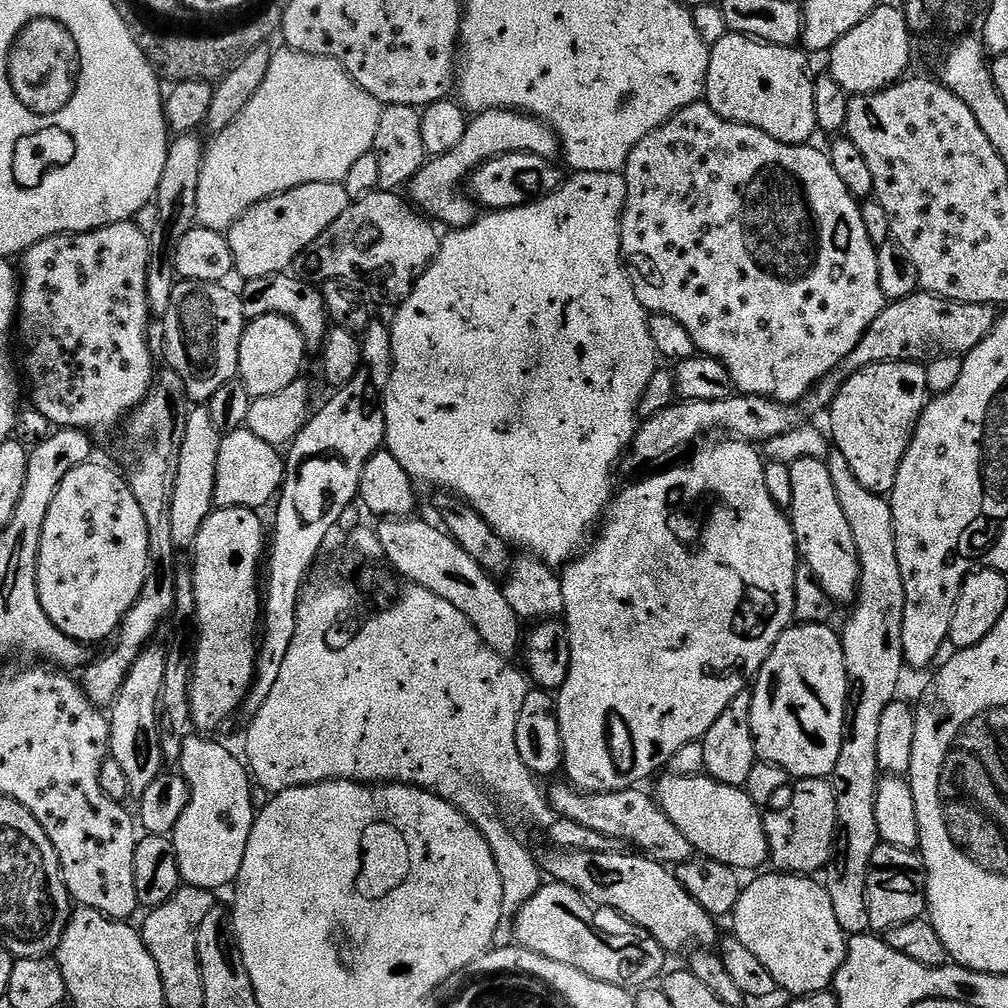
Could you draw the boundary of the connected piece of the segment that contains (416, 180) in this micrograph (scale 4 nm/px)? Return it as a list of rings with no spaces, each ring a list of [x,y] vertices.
[[[497,110],[473,115],[468,121],[463,142],[452,152],[429,159],[413,176],[410,185],[411,203],[425,217],[449,224],[447,226],[449,229],[470,227],[478,219],[478,205],[475,199],[467,195],[464,197],[460,193],[460,179],[464,175],[465,179],[485,160],[491,160],[493,156],[502,156],[506,152],[532,152],[536,156],[555,157],[555,152],[558,152],[556,133],[543,120],[538,120],[534,116],[525,116],[522,112]]]

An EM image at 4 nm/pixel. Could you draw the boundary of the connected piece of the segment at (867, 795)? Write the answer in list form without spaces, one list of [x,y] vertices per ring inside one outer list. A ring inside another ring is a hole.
[[[829,451],[826,463],[838,494],[838,502],[842,506],[842,514],[846,514],[846,522],[850,522],[854,546],[860,559],[860,586],[851,605],[852,613],[842,627],[840,637],[844,647],[850,699],[842,754],[838,754],[838,766],[834,766],[830,777],[836,803],[838,835],[826,887],[834,906],[834,918],[838,918],[838,926],[842,926],[848,936],[863,936],[870,929],[870,914],[866,910],[868,870],[872,866],[874,850],[882,843],[878,822],[874,819],[876,785],[882,776],[878,766],[878,722],[882,722],[886,706],[897,699],[900,675],[906,672],[902,646],[906,590],[902,586],[902,570],[898,566],[891,503],[885,497],[875,496],[857,482],[854,470],[850,470],[850,462],[846,462],[841,452]]]

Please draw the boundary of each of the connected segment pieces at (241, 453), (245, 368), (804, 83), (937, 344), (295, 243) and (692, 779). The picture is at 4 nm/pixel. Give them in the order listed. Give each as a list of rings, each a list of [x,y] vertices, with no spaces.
[[[242,427],[236,432],[221,435],[220,449],[218,450],[218,466],[214,474],[214,498],[213,505],[216,508],[250,508],[264,510],[277,499],[278,493],[284,482],[286,460],[283,455],[270,442],[262,442],[255,434],[250,434],[247,427]]]
[[[259,316],[256,320],[248,320],[244,326],[244,333],[240,339],[238,350],[238,366],[240,371],[238,379],[243,384],[248,395],[255,398],[266,394],[275,394],[278,390],[286,390],[290,382],[301,379],[304,368],[304,352],[306,345],[298,326],[290,322],[285,316]]]
[[[729,34],[722,42],[711,45],[708,53],[706,103],[724,120],[762,130],[783,144],[807,145],[818,132],[814,114],[816,81],[813,73],[808,73],[807,58],[796,46],[766,44]]]
[[[923,290],[901,300],[891,301],[880,311],[878,318],[874,318],[874,322],[866,330],[858,346],[854,346],[852,353],[844,360],[842,367],[835,368],[824,377],[798,406],[743,394],[734,394],[730,399],[718,402],[673,402],[669,408],[662,410],[662,414],[654,414],[654,418],[644,420],[637,427],[636,439],[623,457],[623,467],[628,467],[632,472],[644,471],[644,474],[667,469],[675,461],[672,459],[682,455],[703,432],[712,432],[715,428],[721,428],[724,431],[721,433],[740,442],[763,442],[778,438],[801,427],[803,420],[800,419],[803,416],[812,416],[823,408],[824,411],[831,409],[832,401],[844,385],[846,373],[858,372],[872,364],[927,362],[940,356],[963,358],[991,332],[997,317],[997,309],[991,304],[959,304],[956,300],[944,300]]]
[[[314,182],[286,190],[277,196],[258,202],[242,218],[232,223],[226,235],[232,251],[235,275],[244,280],[266,278],[275,272],[291,269],[296,256],[321,236],[348,208],[350,198],[343,183]]]
[[[707,774],[667,775],[661,775],[655,781],[655,799],[670,822],[674,822],[674,826],[678,826],[682,834],[686,834],[693,849],[701,857],[717,860],[737,870],[760,868],[764,863],[769,863],[764,812],[761,805],[755,804],[748,797],[744,788],[723,784]]]

